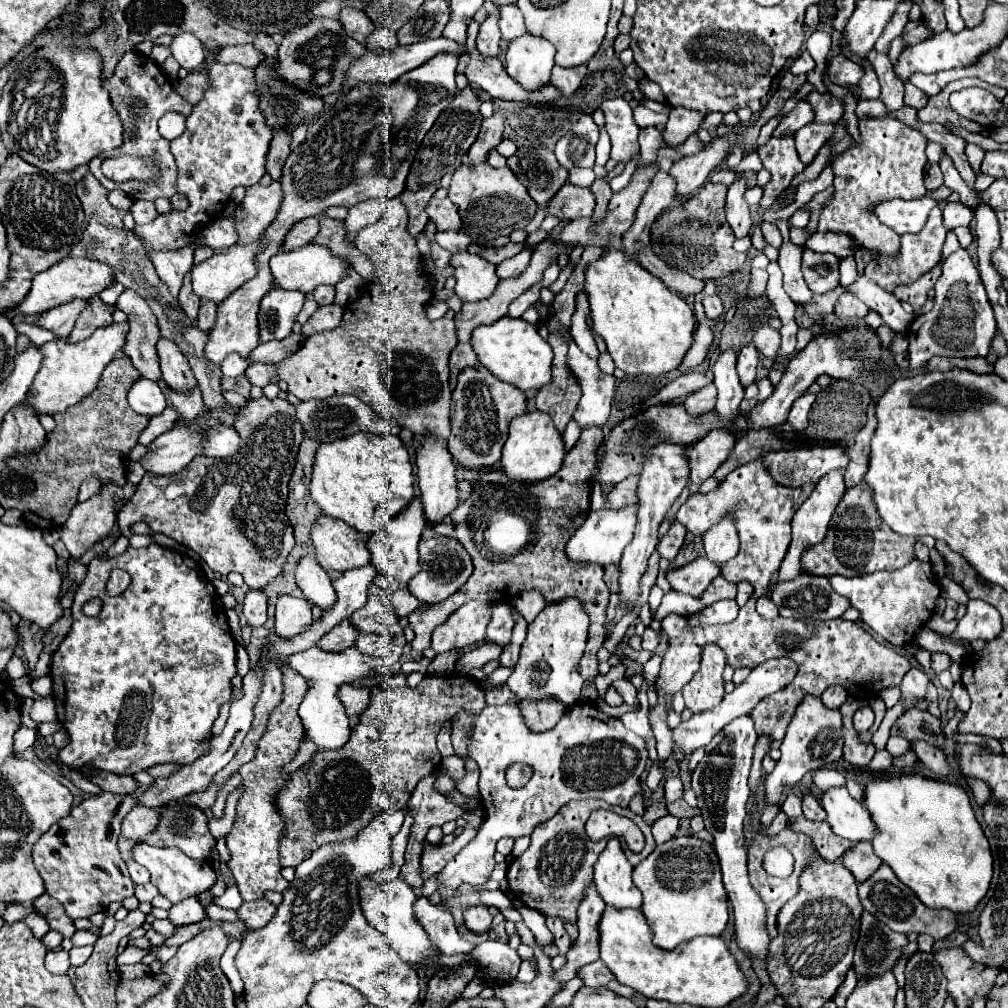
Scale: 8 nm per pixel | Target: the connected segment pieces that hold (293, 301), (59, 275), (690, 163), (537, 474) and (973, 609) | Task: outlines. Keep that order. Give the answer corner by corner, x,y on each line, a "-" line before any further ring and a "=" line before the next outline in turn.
277,286
271,292
267,292
259,308
261,342
287,338
297,320
297,314
303,308
305,298
307,296
299,290
283,290
=
63,258
61,262
57,262
55,266
51,266
45,272
39,272
33,278
33,286
27,294
27,298
19,304
19,308
5,312
7,318
15,318
15,316
31,316
31,314
43,314
55,306
61,306
63,302
71,302
75,298
91,298
97,296
99,292
103,292
105,288
109,288
115,282
115,270
99,260
89,260
89,258
=
715,138
711,144
705,144
703,150
699,150
697,154
685,156
683,160
675,162
669,170
671,178
677,184
675,192
683,198
701,188
707,182
709,174
719,168
719,162
727,158
727,150
729,144
723,138
=
535,410
535,412
527,412
527,414
511,420
509,438
507,438
507,442
503,446
503,454
501,454
501,470
507,474
507,478
511,482
535,484
535,482
547,480
559,472
563,458
565,458
563,436
559,434
559,430
555,430
555,426
553,426
551,418
547,418
547,414
=
969,600
967,612
957,622
953,636
969,640
969,642
973,642
973,640
991,642
1001,634
1001,630
1003,630
1003,626
1001,626
999,612
991,604
987,604
983,600

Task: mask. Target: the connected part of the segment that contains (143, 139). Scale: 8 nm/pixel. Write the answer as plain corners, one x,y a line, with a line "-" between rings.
127,52
117,68
115,74
109,80
103,80
103,88
109,92
113,106
117,108
121,120
123,120
123,128
125,128
125,140
123,146
119,146
119,152
113,152
113,156
135,156
135,158
143,158
143,160
153,160
159,164
159,172
161,176
157,180
149,180
149,182
139,182
139,180
127,180
127,182
113,182
109,178
103,176
101,172
101,162
103,158
107,160
109,152
99,154
97,158
91,160
89,168
93,172
93,176
107,188
107,190
123,190
127,192
133,200
155,200
159,196
171,198
175,194
175,158
169,152
169,140
165,140
159,130
157,130
157,122
163,114
167,114
169,110
177,110
184,115
190,115
193,106
189,102
183,102
183,98
179,98
173,92
171,82
167,82
167,76
161,72
161,68
147,56
141,56
139,52

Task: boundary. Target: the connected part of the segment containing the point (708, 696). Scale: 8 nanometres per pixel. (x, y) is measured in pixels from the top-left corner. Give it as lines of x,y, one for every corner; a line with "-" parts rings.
707,644
703,648
701,668
693,676
691,682
683,686
685,706
691,712
707,710
717,706
723,700
723,668
725,668
725,654
715,644

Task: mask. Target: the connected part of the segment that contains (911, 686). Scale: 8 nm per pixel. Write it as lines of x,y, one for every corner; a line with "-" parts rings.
911,668
903,676
903,680
901,680
901,700
903,700
905,710
911,710
917,702
921,702
925,698
927,684
929,684
929,676
925,676
921,668

